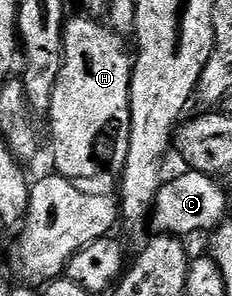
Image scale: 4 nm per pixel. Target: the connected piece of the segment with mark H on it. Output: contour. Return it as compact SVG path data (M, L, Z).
M75 16L72 20L70 17L63 26L63 65L51 91L49 115L51 115L51 148L55 151L54 171L72 182L91 180L98 174L99 160L95 157L95 147L98 146L103 132L109 131L110 128L119 128L111 136L112 162L117 166L123 166L129 154L133 56L132 53L127 53L126 42L119 37L122 35L114 27L104 24L98 24L87 16Z

